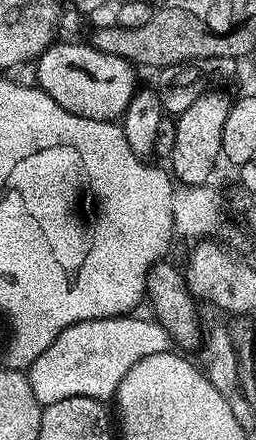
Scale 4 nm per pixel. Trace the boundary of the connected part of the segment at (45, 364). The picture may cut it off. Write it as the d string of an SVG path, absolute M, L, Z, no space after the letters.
M138 316L97 318L64 328L61 338L52 340L40 356L30 365L28 377L32 384L32 396L43 407L56 404L56 400L68 400L68 396L88 396L110 400L118 393L120 380L144 356L165 354L172 343L166 330L159 324Z

